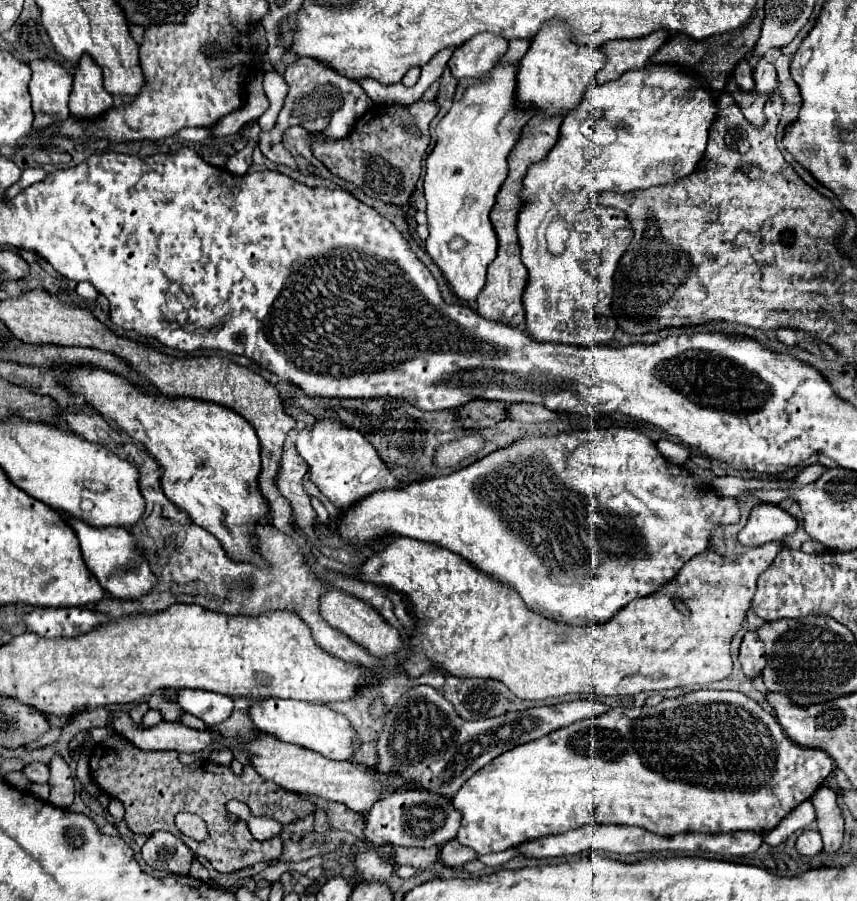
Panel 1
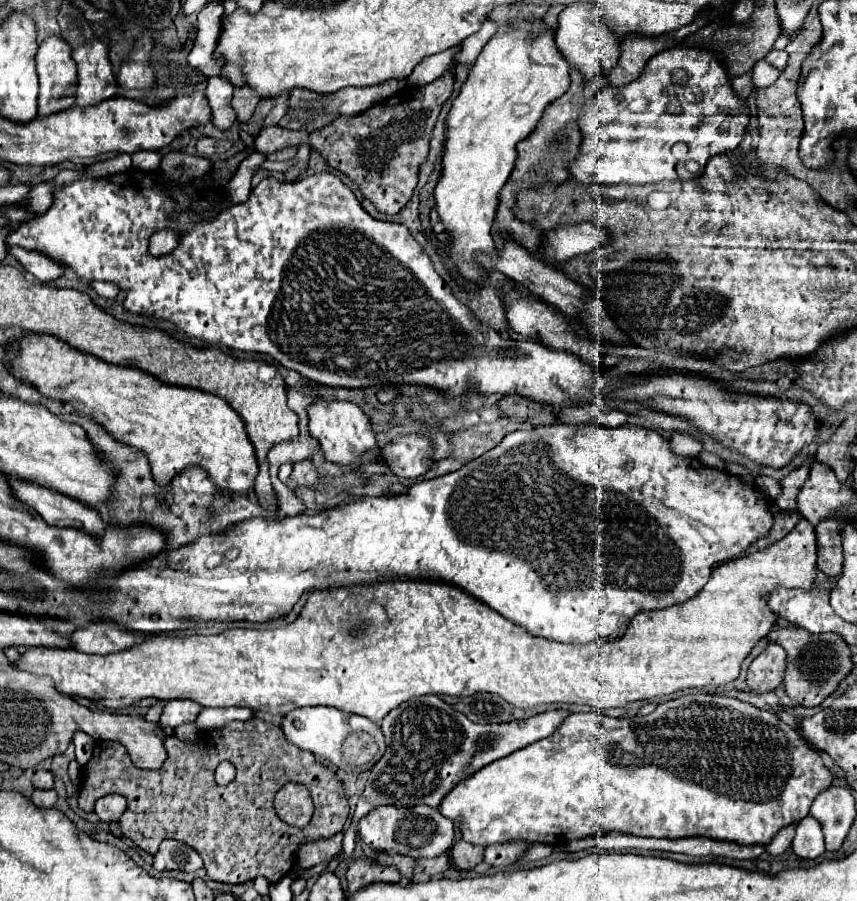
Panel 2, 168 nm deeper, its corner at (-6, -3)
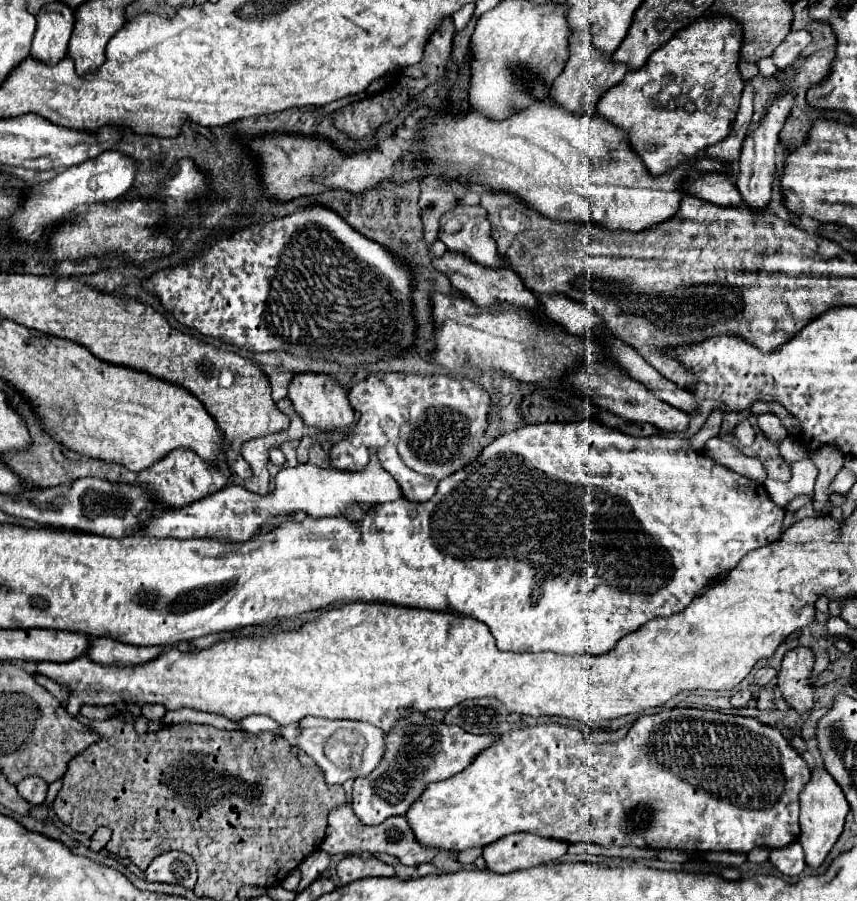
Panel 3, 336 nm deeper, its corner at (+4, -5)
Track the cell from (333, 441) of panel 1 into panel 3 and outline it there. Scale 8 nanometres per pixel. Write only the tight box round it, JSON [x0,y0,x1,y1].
[289,371,355,433]

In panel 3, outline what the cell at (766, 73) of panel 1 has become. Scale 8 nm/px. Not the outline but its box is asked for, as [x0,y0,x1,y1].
[773,31,811,69]

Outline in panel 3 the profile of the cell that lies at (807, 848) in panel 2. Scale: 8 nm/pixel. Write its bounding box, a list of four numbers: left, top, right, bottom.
[769,841,805,875]

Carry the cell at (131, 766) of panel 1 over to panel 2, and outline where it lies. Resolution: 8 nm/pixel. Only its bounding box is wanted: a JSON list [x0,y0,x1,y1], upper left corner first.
[79,717,349,885]

